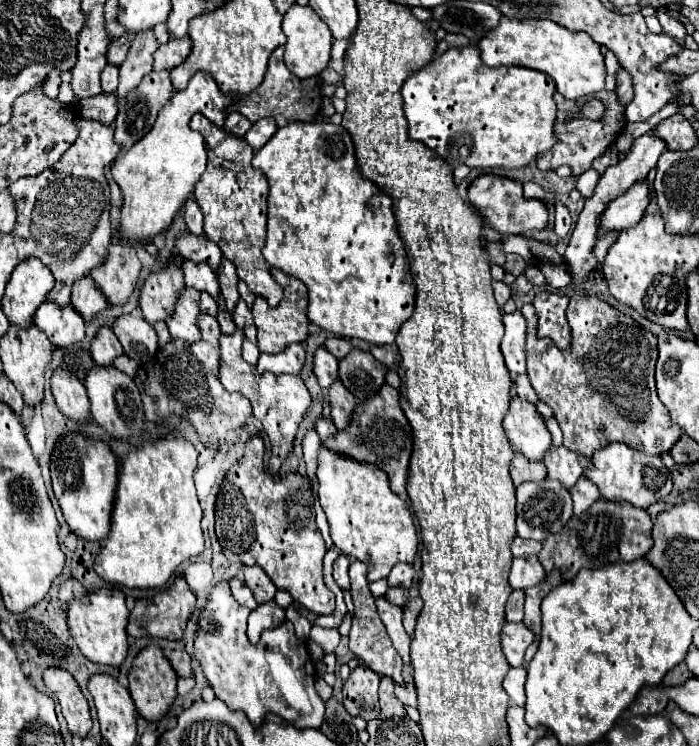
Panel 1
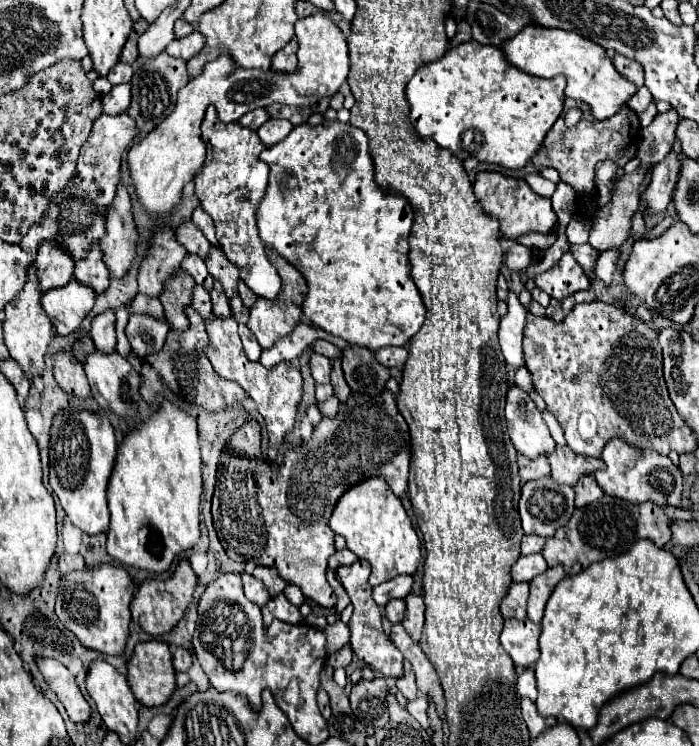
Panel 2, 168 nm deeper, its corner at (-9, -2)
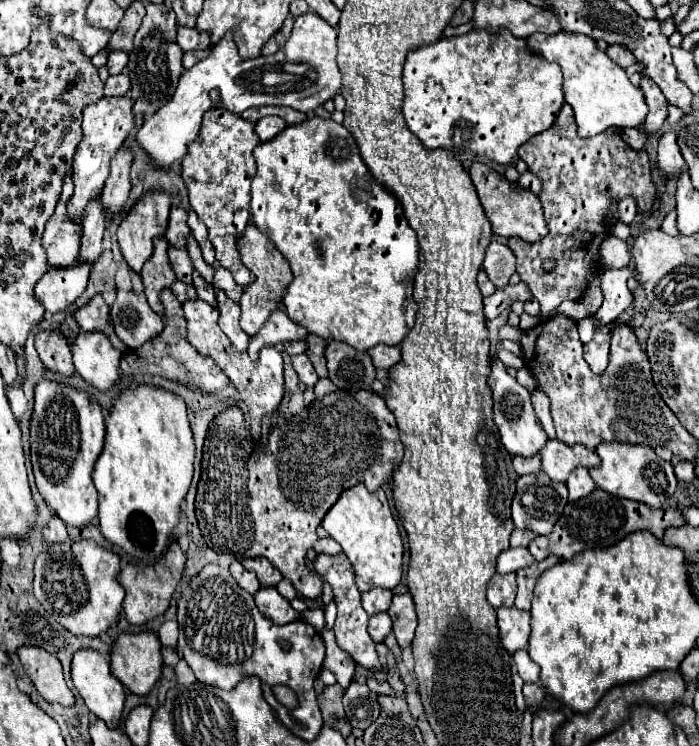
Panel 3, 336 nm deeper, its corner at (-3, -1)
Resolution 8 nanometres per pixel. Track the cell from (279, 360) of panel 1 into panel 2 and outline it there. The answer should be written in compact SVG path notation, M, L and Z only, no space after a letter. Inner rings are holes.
M300 321L300 323L292 329L290 335L278 339L270 349L264 349L264 351L262 351L260 363L262 363L266 369L274 367L274 365L280 363L280 361L296 363L296 361L298 361L298 355L300 355L304 349L308 349L314 341L319 339L327 340L340 349L345 349L349 346L343 339L326 333L324 330L318 329L318 327L314 327L312 323Z

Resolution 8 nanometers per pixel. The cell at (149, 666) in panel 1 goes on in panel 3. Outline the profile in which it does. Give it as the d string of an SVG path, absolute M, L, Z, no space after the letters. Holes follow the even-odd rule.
M120 634L112 646L112 674L134 694L146 696L162 676L162 644L156 634Z

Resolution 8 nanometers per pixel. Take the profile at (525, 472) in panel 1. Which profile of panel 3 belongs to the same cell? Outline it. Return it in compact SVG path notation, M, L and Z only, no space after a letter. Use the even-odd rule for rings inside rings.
M514 456L514 470L518 476L524 474L536 474L540 470L540 456L532 456L532 458L524 458L524 456Z

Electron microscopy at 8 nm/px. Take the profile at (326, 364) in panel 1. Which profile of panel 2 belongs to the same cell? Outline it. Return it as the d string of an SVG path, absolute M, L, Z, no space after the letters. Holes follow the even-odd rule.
M310 353L310 369L316 383L330 383L330 359L318 353Z

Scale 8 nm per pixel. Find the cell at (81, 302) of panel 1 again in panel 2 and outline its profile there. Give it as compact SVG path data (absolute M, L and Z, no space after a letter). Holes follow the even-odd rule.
M98 241L92 243L88 249L88 255L76 263L74 277L76 281L90 285L96 293L102 293L108 287L110 271L102 259L102 249Z

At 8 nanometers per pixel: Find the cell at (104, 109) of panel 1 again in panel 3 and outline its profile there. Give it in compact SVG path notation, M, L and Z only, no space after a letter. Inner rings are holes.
M128 74L108 76L106 86L104 86L104 96L124 96L128 90L130 90L130 80L128 80Z

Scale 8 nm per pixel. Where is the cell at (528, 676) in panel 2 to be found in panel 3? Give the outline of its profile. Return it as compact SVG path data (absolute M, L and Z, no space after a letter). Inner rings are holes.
M520 650L516 656L514 656L514 662L516 662L516 668L518 668L518 674L522 676L524 682L538 682L538 666L530 660L528 652L526 650Z

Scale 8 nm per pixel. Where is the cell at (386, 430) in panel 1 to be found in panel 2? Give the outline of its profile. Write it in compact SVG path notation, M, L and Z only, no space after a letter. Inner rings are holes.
M386 389L380 395L360 395L354 393L346 403L340 403L334 419L322 419L310 437L310 455L300 461L300 475L282 477L282 473L272 469L268 463L260 461L260 433L258 423L254 419L246 419L246 423L232 433L230 441L224 447L224 453L218 463L216 473L216 489L212 495L212 519L218 539L232 561L256 561L260 565L274 565L278 573L292 585L298 585L304 597L316 601L318 605L330 609L336 605L336 595L326 581L328 557L334 549L334 531L328 527L328 519L332 515L338 499L352 485L370 479L382 477L394 495L402 497L408 487L408 465L410 465L410 433L404 417L396 407L394 395Z

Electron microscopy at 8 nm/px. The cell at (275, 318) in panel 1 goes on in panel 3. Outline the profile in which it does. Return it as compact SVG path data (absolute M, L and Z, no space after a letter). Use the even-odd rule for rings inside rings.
M252 222L248 224L246 232L240 236L238 248L242 254L242 262L256 274L256 282L252 282L248 288L244 288L244 294L238 302L242 308L240 326L248 336L256 336L258 330L270 318L270 314L276 312L278 308L282 308L282 298L288 290L288 284L294 280L294 276L292 276L292 270L290 270L286 258L280 254L280 250Z

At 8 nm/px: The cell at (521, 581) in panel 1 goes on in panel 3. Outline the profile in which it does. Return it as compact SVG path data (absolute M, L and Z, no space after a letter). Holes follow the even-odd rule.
M508 548L498 556L498 574L518 572L522 568L532 566L536 560L532 558L528 548Z

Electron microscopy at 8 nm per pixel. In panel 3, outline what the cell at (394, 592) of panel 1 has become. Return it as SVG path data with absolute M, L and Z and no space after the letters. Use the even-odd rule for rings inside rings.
M388 612L372 614L370 616L370 624L368 624L368 632L370 632L374 642L382 642L384 636L392 632L392 618L390 618L390 614Z

